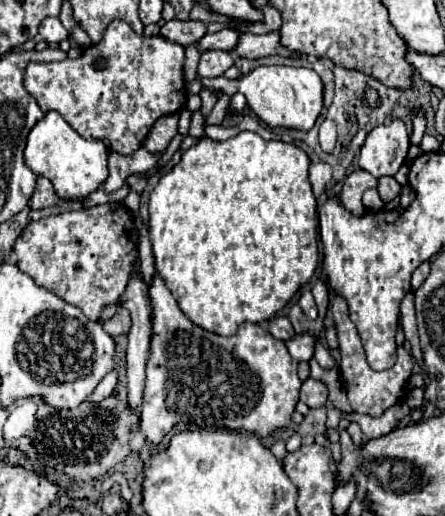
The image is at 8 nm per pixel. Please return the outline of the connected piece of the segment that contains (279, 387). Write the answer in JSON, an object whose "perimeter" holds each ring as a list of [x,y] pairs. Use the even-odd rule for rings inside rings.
{"perimeter":[[[154,276],[150,288],[152,312],[154,312],[154,338],[150,344],[150,360],[146,366],[146,388],[140,412],[140,428],[148,442],[158,444],[174,424],[196,424],[216,426],[230,430],[246,430],[254,434],[270,434],[290,424],[294,406],[298,402],[300,378],[296,374],[298,362],[292,360],[284,342],[272,338],[260,324],[244,322],[234,336],[212,334],[194,322],[190,322],[178,308],[170,290],[164,286],[160,276]]]}

